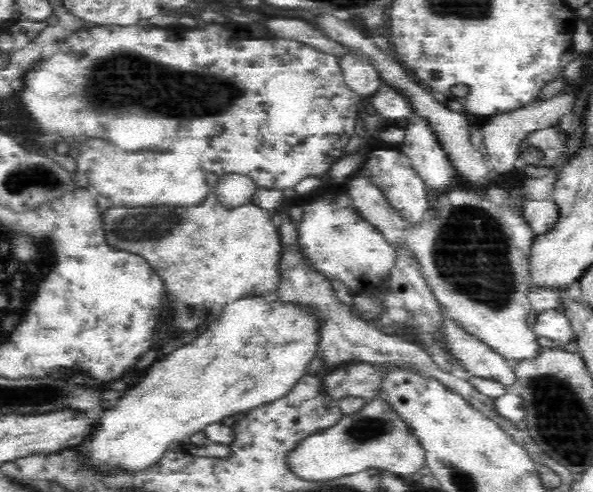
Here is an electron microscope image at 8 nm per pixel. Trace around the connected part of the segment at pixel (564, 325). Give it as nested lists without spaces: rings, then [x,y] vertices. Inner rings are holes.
[[[555,310],[537,314],[533,328],[539,337],[547,337],[549,341],[559,343],[560,347],[577,343],[577,334],[564,312]]]

